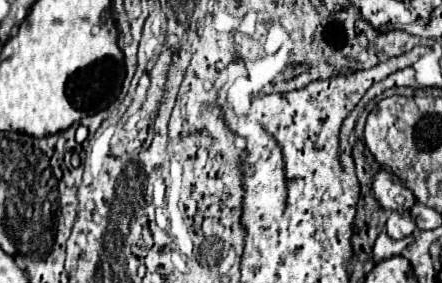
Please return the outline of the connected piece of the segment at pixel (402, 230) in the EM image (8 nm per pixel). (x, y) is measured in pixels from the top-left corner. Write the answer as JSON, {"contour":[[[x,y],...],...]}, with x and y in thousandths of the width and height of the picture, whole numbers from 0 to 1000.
{"contour":[[[903,742],[903,749],[889,749],[880,763],[871,813],[876,813],[876,827],[885,841],[916,841],[916,834],[925,834],[939,813],[939,784],[934,784],[925,749]]]}

